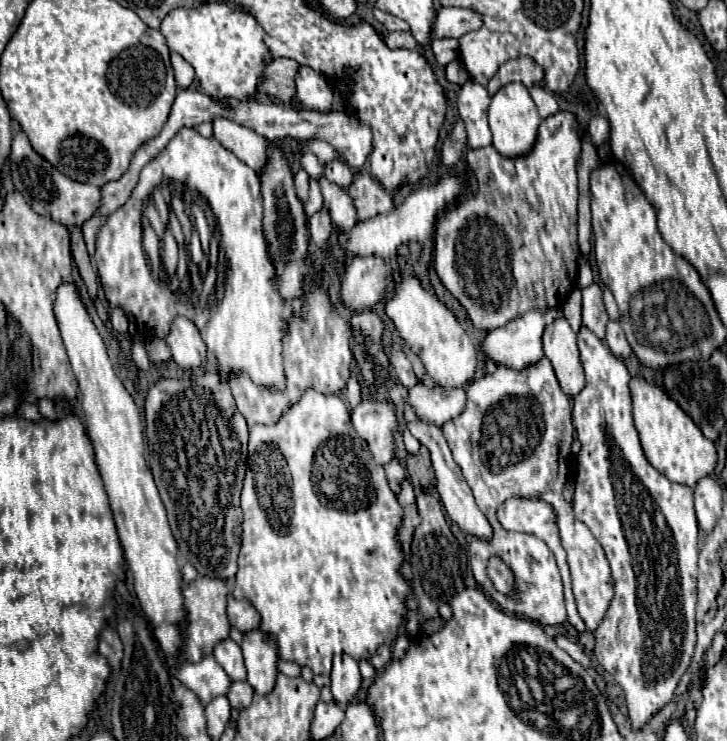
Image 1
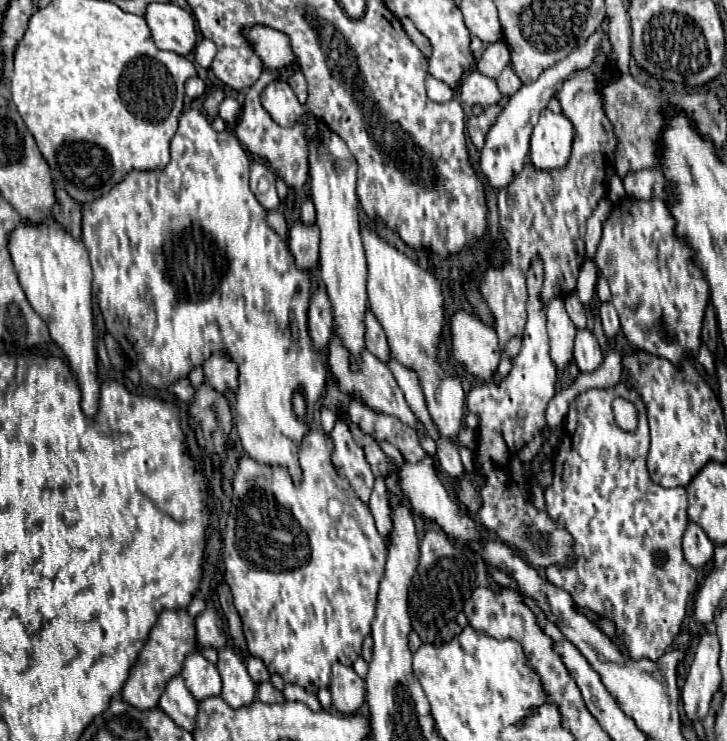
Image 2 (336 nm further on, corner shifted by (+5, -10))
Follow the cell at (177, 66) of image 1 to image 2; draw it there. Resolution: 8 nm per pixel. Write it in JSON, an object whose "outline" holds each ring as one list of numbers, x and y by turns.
{"outline":[[190,77,186,81,186,95,190,99,200,99,204,97,204,81,200,77]]}

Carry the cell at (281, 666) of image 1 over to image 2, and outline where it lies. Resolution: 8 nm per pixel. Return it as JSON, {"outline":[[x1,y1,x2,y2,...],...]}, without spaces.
{"outline":[[250,656,246,662,246,667,249,675,256,683,270,681,271,675,261,659]]}

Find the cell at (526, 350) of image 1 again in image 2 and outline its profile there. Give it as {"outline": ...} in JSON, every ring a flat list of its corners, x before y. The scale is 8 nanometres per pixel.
{"outline":[[456,313,450,323,454,359,474,377,492,379,500,363,500,345,494,327,486,327,470,313]]}

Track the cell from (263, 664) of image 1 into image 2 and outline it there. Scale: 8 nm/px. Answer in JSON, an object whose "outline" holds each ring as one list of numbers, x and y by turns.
{"outline":[[224,647,218,651,218,671,222,675,222,699,238,709,248,707,254,703,256,697,256,683,246,671,244,661,236,653,234,647]]}

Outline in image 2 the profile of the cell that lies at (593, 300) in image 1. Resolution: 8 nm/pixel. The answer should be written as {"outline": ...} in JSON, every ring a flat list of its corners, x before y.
{"outline":[[578,329,576,331,576,343,574,343,574,359,582,373,590,373,600,367,602,363,602,349,590,329]]}

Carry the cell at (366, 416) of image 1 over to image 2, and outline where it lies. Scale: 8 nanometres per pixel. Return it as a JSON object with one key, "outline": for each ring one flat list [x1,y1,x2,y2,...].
{"outline":[[338,417,336,425,330,433,334,441,334,453,332,453,332,463,338,471,338,475,346,477,356,491,356,495,368,503,372,483,374,483,374,473,370,471,370,463,366,463,366,453,358,443,354,443,354,435,350,425]]}

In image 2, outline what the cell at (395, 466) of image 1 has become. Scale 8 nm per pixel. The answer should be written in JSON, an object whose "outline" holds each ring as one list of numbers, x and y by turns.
{"outline":[[378,477,374,481,374,487,372,487,372,495,370,495,370,511,374,515,374,521,376,521,376,529,378,533,386,539,386,535,390,533,392,529,392,523,390,523,390,507,388,507,388,495,386,495,386,487,384,487,384,479]]}

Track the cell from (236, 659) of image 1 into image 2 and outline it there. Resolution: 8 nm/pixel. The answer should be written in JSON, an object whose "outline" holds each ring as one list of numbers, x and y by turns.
{"outline":[[194,651,192,655,186,657,184,669,180,675,184,677,186,687,198,701,220,695,222,677,218,675,218,667,210,663,200,651]]}

